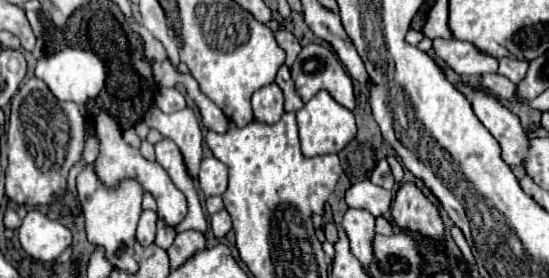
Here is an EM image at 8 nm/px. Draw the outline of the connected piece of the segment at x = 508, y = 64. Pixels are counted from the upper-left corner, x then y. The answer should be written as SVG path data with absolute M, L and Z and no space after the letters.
M502 58L498 74L510 78L512 82L522 82L528 72L528 62L526 60L514 60L514 58Z

